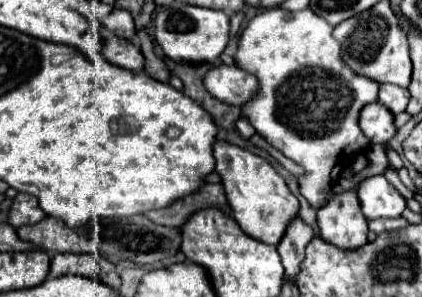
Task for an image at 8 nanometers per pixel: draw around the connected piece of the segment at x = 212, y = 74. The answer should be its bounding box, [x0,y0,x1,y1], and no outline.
[204,64,260,106]

